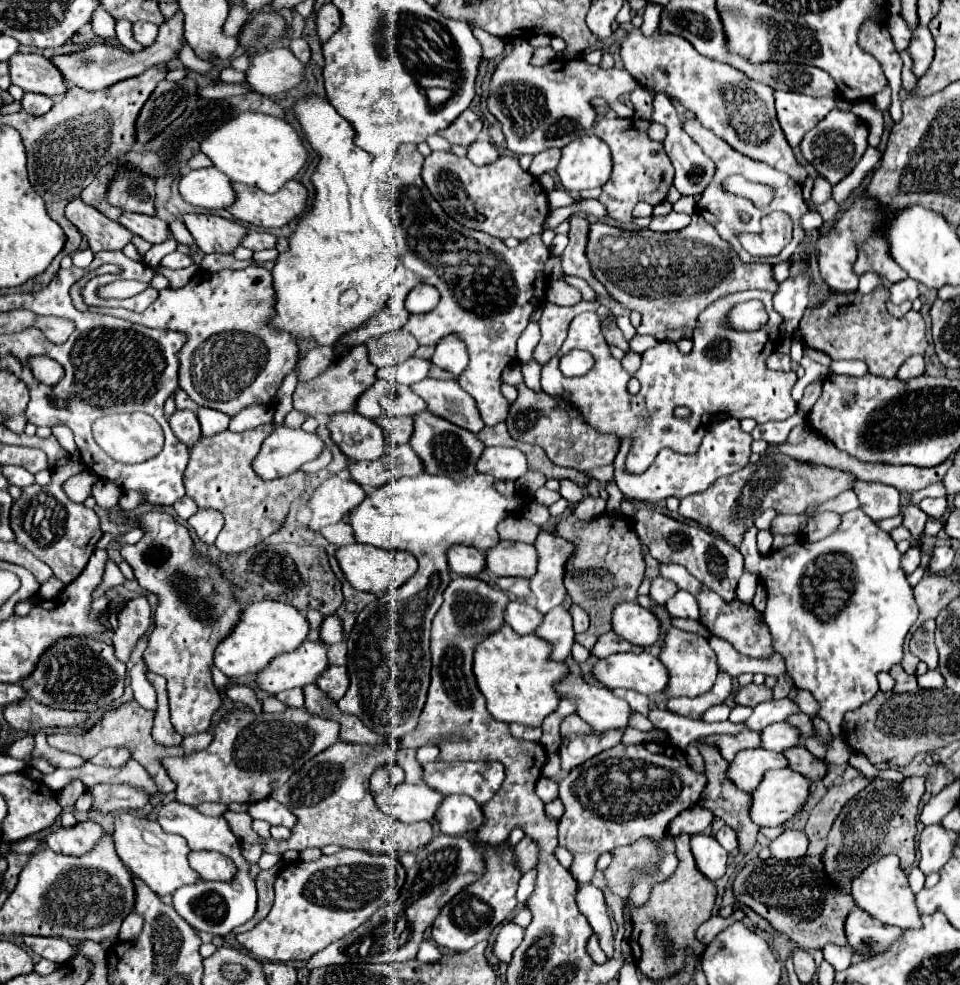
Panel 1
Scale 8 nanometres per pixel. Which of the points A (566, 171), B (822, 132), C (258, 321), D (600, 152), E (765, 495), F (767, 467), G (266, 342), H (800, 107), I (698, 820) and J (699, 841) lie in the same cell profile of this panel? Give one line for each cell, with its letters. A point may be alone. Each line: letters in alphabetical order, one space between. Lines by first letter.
A D
B
C G
E F
H
I
J

